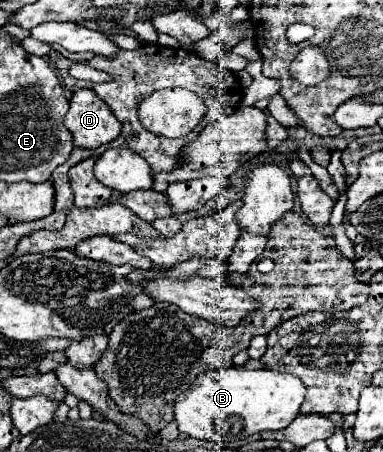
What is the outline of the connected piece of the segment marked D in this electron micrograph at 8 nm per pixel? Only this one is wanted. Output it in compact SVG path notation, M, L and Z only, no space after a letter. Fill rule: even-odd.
M79 90L69 102L71 108L65 114L65 126L73 134L75 146L95 150L119 136L121 122L93 90Z

